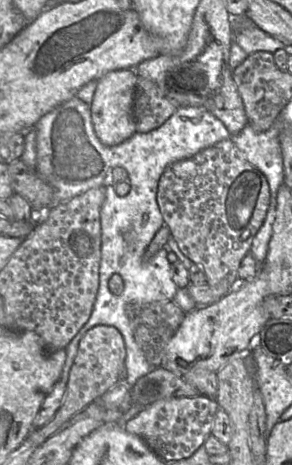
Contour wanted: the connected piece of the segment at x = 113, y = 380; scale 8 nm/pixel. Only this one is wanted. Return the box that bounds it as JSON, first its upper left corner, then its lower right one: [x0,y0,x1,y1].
[27,325,125,447]

